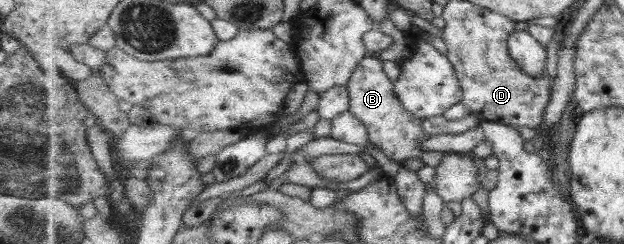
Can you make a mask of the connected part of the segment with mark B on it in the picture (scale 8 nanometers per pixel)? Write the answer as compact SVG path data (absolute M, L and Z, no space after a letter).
M368 54L361 60L347 87L351 98L349 111L366 126L372 143L376 143L382 152L390 154L388 158L400 166L404 160L420 158L420 154L424 151L421 148L423 142L432 136L422 129L423 119L414 116L403 107L395 93L394 81L388 78L384 70L383 60Z

